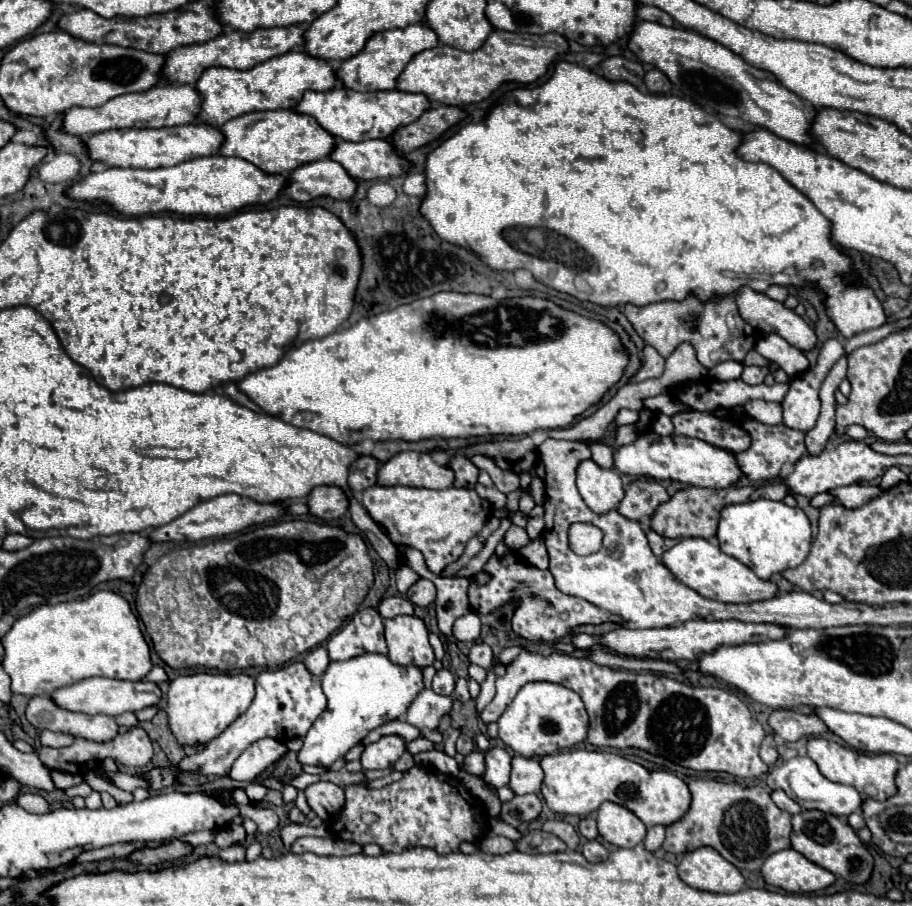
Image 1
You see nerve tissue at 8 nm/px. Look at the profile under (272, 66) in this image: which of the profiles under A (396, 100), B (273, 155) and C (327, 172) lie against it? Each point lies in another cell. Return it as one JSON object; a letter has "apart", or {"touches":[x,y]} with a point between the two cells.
{"A":{"touches":[315,90]},"B":{"touches":[254,111]},"C":"apart"}

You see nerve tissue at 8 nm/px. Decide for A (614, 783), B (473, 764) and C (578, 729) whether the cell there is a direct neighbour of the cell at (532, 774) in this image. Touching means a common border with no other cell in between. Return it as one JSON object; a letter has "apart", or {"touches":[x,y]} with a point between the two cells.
{"A":{"touches":[543,776]},"B":"apart","C":{"touches":[527,757]}}

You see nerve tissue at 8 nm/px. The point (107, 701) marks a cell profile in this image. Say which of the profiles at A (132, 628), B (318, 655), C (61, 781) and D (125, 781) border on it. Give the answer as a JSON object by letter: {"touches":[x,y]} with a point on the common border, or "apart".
{"A":{"touches":[92,677]},"B":"apart","C":"apart","D":"apart"}

